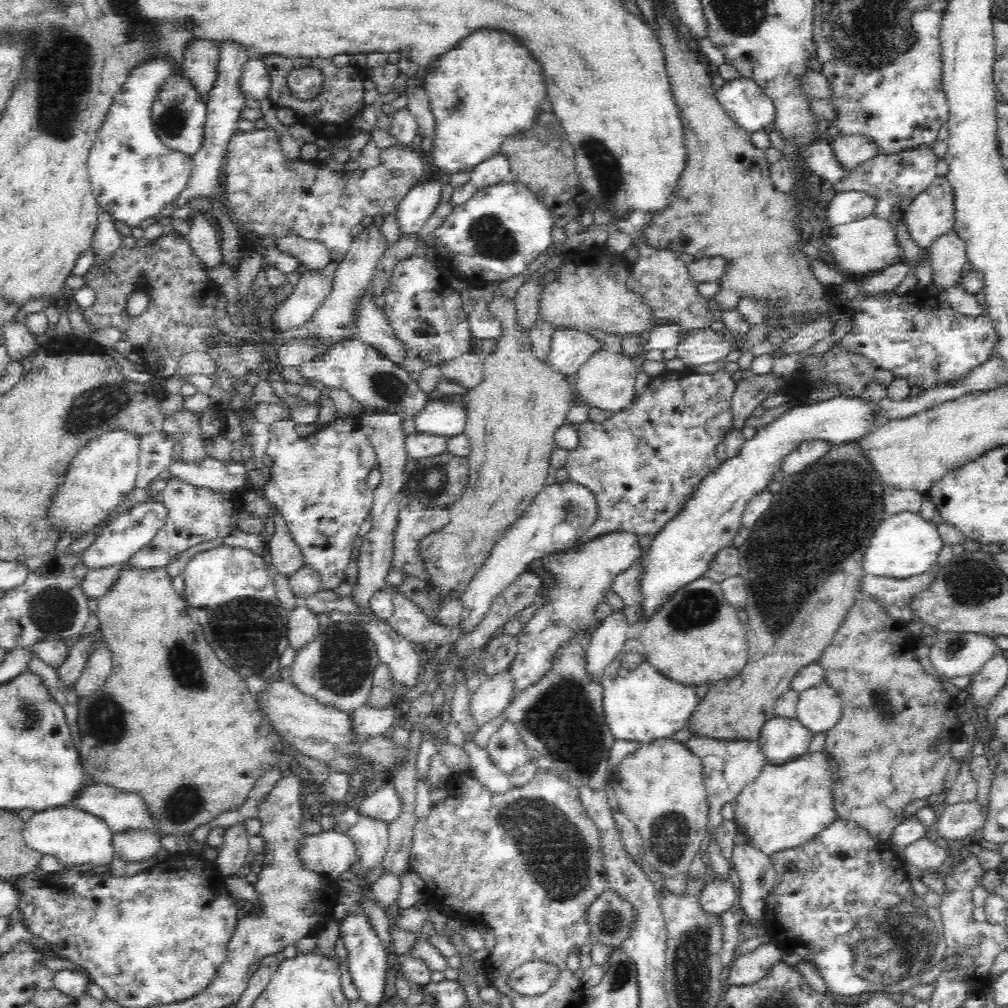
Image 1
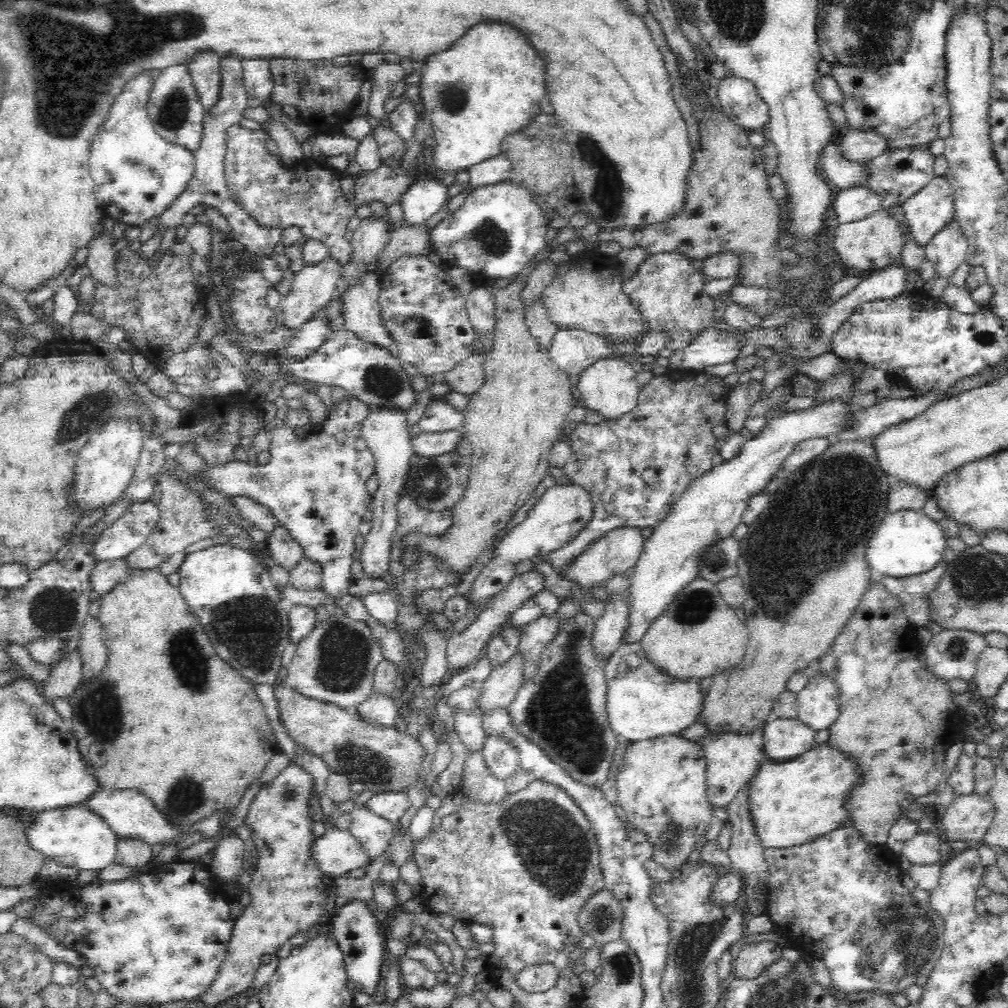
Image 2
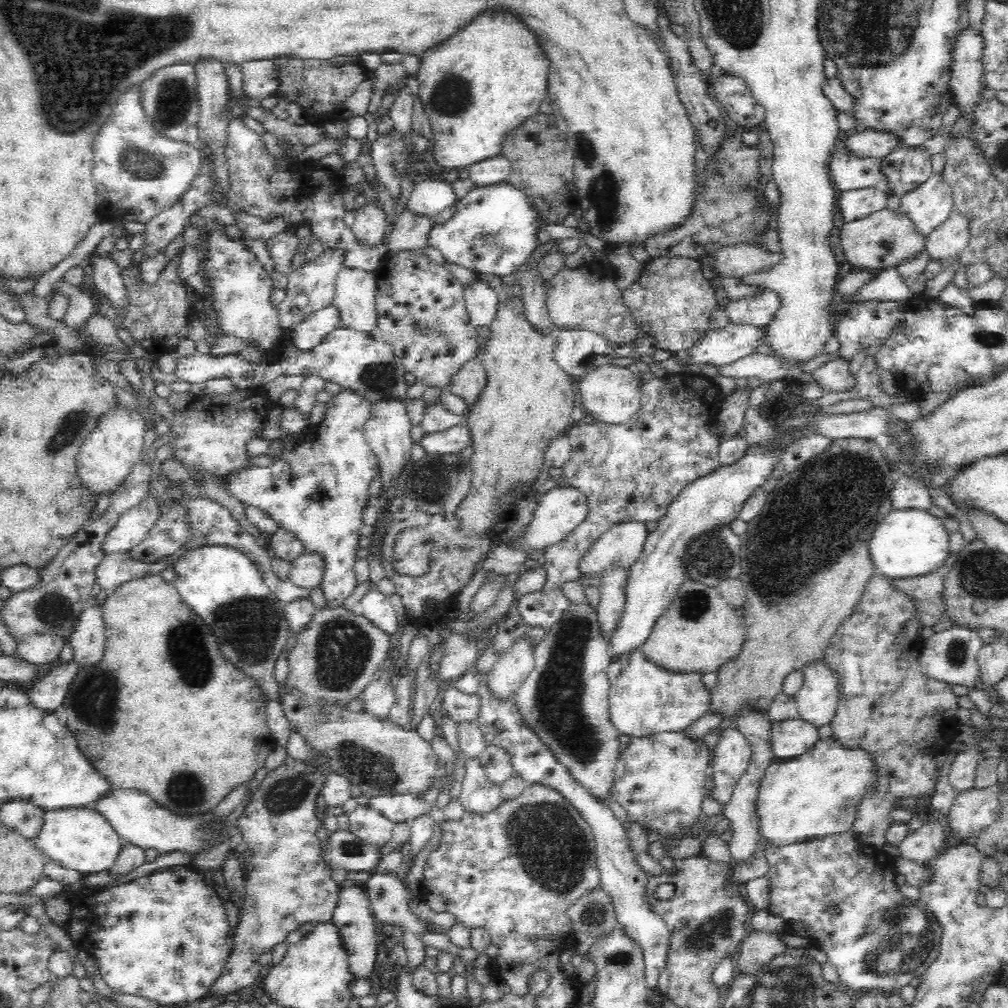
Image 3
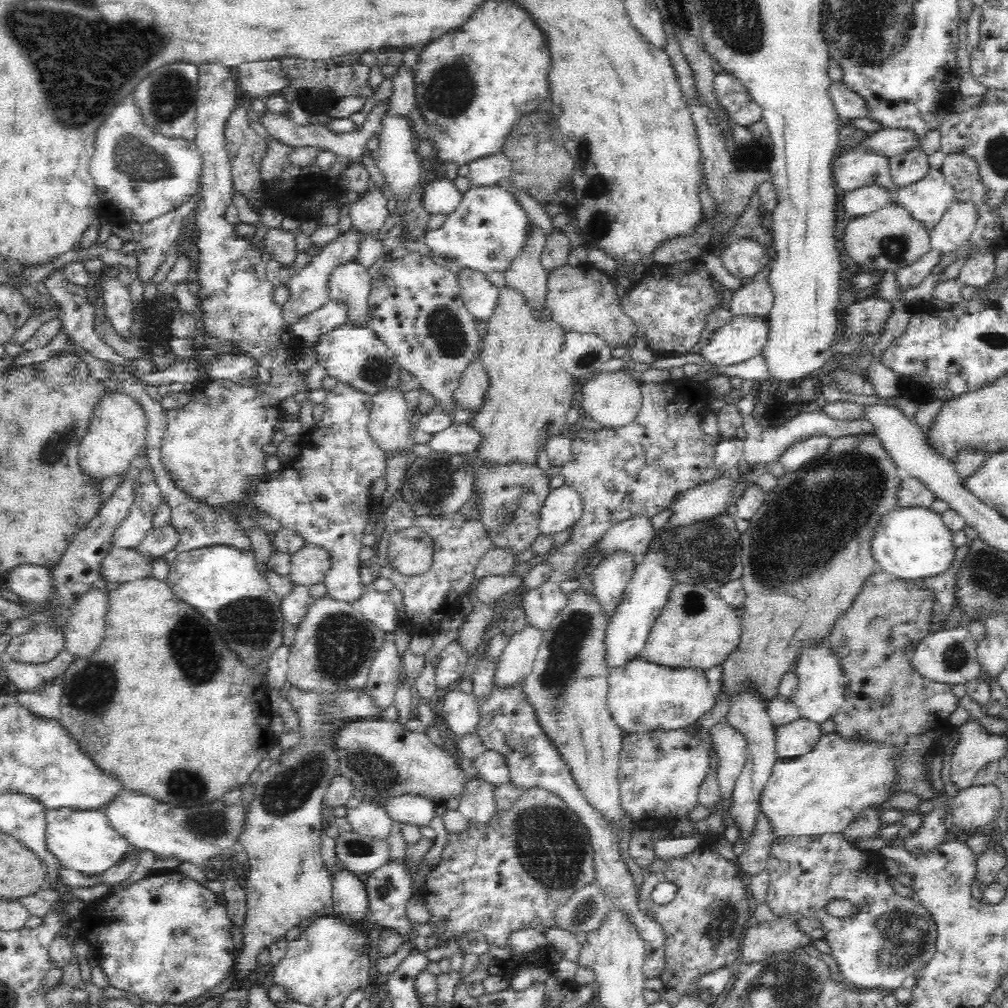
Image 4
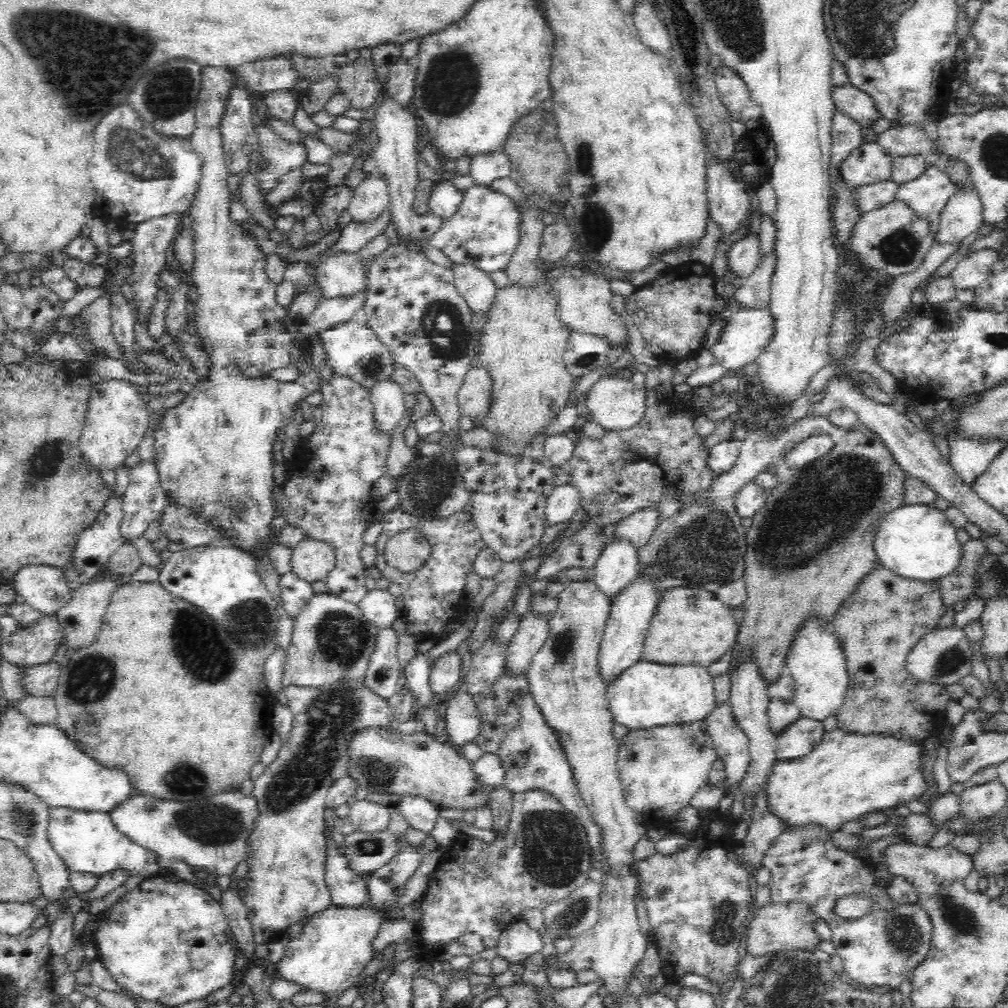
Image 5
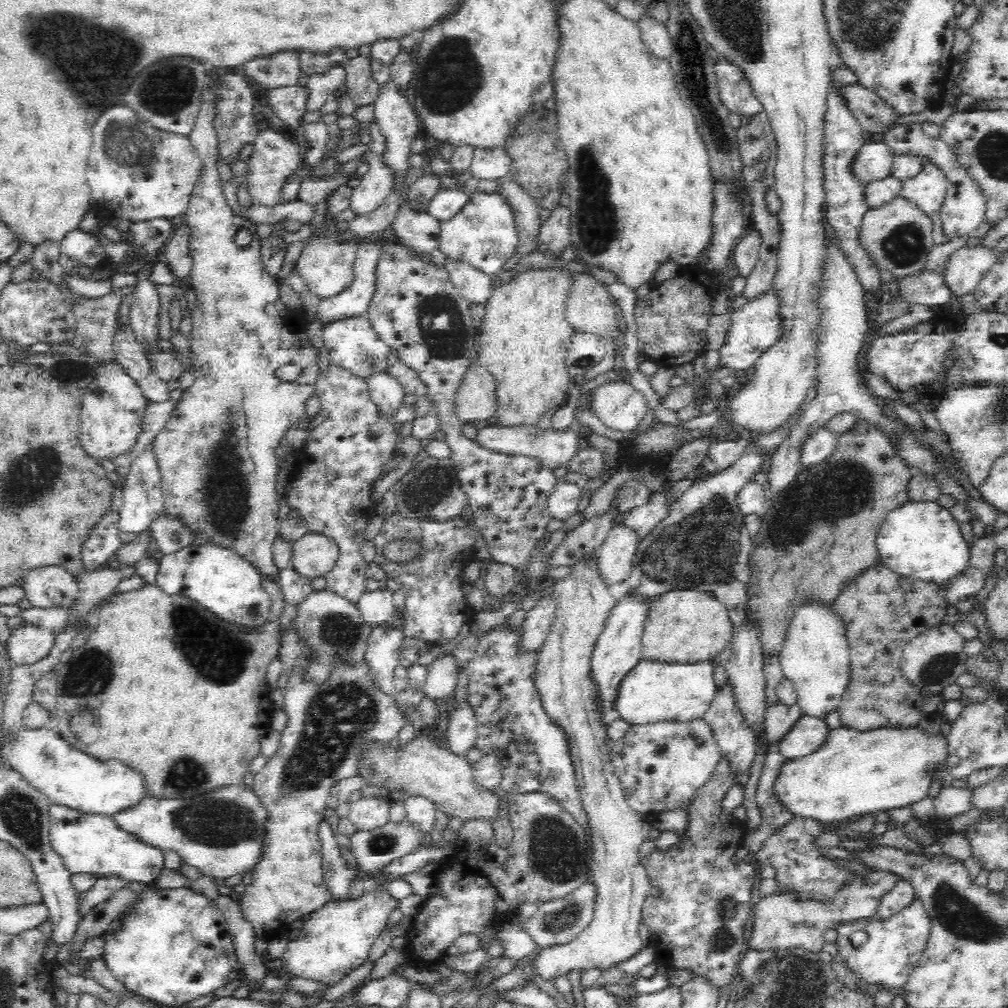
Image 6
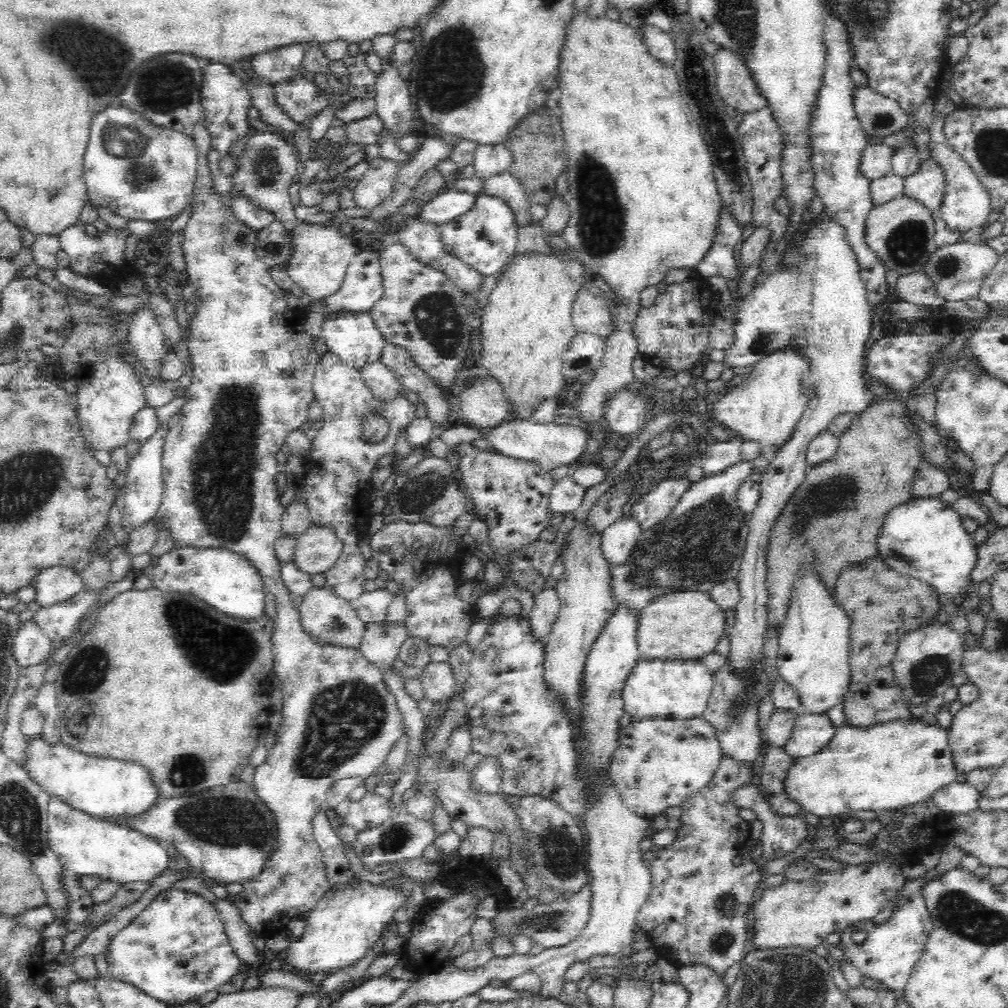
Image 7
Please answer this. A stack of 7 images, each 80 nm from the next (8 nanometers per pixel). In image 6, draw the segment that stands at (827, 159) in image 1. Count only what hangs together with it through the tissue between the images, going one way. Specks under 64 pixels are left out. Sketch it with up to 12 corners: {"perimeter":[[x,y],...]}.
{"perimeter":[[864,143],[853,163],[864,184],[891,176],[894,149]]}

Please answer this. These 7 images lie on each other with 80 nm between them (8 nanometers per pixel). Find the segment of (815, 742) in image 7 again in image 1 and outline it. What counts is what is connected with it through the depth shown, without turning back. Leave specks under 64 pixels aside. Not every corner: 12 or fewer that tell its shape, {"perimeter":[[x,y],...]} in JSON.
{"perimeter":[[773,717],[758,742],[765,760],[784,764],[809,751],[813,732]]}

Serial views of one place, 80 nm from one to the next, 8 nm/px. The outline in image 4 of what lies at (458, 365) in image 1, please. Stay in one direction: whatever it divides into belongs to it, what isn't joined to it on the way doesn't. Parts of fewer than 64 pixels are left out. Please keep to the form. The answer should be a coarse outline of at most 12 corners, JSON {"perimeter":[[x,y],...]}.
{"perimeter":[[476,356],[453,394],[457,405],[480,412],[489,386],[488,373]]}

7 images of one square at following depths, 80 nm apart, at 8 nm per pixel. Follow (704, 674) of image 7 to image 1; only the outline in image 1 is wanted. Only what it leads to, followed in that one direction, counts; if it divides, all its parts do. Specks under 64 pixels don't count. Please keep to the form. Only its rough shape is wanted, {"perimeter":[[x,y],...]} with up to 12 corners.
{"perimeter":[[642,660],[604,668],[615,740],[649,743],[688,727],[701,698]]}

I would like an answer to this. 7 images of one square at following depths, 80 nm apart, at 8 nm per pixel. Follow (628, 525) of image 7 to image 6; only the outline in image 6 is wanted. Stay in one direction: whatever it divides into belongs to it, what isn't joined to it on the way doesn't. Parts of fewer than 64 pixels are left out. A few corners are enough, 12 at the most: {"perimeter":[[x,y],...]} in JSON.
{"perimeter":[[621,521],[596,555],[608,585],[629,575],[638,533]]}

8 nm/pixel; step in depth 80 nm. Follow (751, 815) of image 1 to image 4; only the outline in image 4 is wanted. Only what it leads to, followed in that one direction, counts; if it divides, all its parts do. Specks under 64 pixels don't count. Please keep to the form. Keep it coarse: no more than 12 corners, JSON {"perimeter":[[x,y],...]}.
{"perimeter":[[823,734],[778,760],[760,799],[776,835],[838,834],[887,807],[902,752]]}

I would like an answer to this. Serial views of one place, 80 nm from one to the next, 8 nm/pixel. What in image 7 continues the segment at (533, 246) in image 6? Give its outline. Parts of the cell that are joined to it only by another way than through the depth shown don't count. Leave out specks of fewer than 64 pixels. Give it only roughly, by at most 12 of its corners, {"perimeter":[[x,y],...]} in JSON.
{"perimeter":[[510,172],[484,176],[480,194],[511,206],[519,227],[533,223],[531,204]]}

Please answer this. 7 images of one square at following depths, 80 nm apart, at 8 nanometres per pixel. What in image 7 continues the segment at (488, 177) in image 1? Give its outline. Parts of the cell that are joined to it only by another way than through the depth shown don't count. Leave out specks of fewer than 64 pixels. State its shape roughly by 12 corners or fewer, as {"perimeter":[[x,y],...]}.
{"perimeter":[[504,143],[479,144],[473,157],[480,178],[509,172],[512,152]]}

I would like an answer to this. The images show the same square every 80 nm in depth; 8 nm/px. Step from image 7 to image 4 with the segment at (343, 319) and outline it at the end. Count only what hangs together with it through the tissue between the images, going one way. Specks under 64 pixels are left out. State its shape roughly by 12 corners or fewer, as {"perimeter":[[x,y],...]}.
{"perimeter":[[369,326],[320,335],[328,375],[370,396],[399,386],[400,366]]}

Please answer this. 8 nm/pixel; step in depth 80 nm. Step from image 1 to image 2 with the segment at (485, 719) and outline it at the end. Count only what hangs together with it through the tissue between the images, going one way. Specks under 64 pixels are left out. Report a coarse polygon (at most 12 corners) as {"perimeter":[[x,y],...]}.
{"perimeter":[[517,651],[479,685],[479,713],[509,708],[525,684]]}

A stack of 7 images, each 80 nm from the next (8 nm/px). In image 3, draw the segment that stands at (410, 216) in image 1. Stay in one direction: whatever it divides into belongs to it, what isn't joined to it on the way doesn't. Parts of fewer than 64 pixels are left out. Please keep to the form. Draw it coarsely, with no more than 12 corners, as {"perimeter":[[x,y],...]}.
{"perimeter":[[442,180],[414,184],[408,208],[435,218],[459,198]]}

